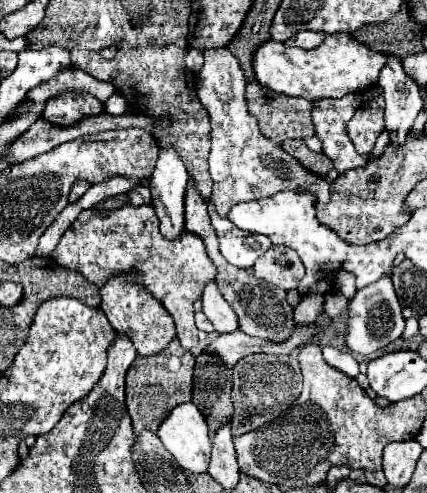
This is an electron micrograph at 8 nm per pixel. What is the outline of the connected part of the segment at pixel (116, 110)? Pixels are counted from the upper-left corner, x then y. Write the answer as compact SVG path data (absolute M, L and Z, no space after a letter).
M114 92L108 100L106 100L106 112L110 112L110 114L114 114L114 116L118 116L118 114L122 114L122 112L126 112L128 110L128 102L126 102L126 98L120 94L120 92Z

